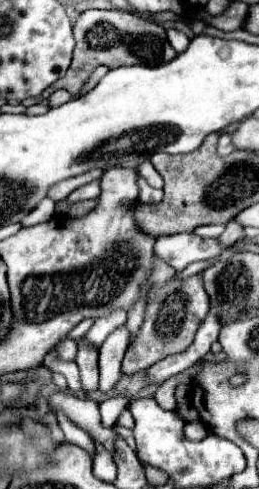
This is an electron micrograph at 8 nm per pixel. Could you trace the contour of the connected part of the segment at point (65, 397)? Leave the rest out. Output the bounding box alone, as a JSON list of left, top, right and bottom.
[49,392,115,454]

